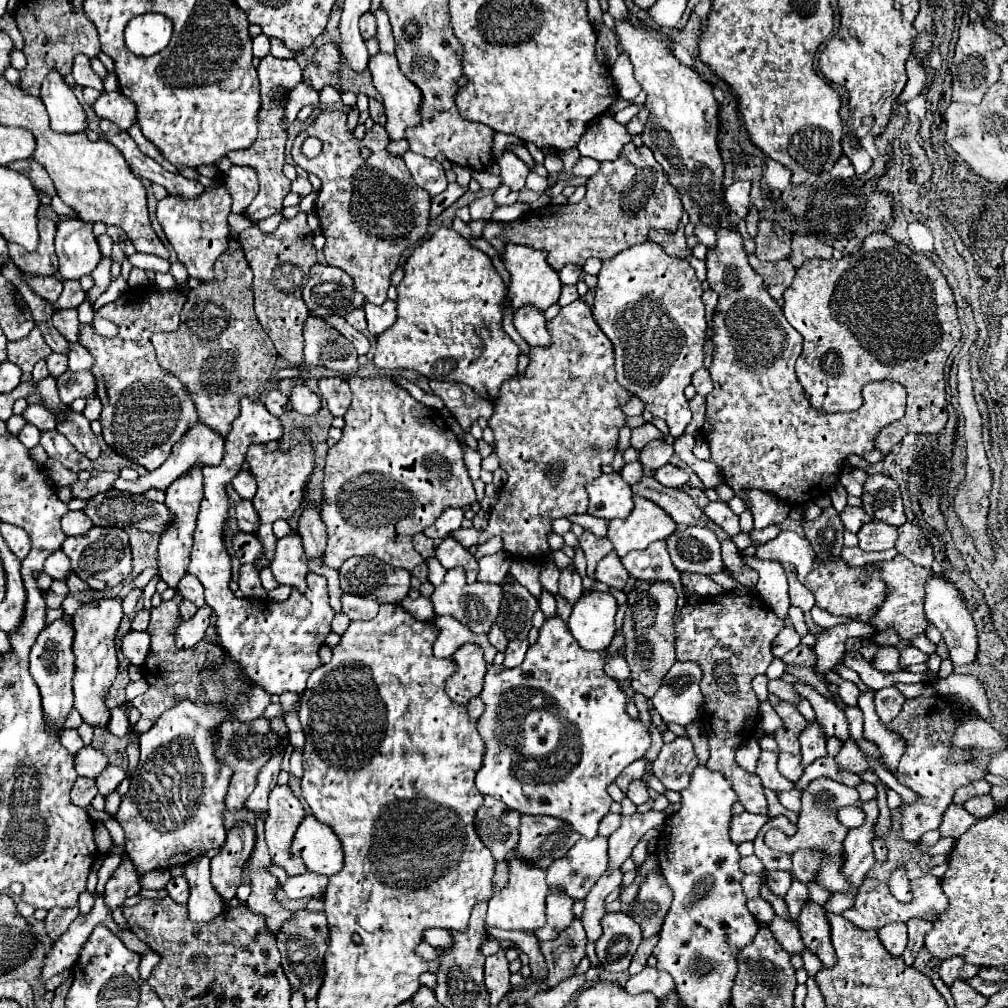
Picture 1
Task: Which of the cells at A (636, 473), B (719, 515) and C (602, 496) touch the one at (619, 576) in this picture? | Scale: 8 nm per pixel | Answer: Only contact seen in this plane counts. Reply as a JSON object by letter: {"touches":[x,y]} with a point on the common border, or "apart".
{"A":"apart","B":"apart","C":"apart"}

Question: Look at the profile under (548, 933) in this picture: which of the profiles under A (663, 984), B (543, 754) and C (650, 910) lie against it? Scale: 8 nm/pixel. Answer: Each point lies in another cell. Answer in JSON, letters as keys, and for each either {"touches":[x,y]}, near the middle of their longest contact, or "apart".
{"A":"apart","B":"apart","C":"apart"}

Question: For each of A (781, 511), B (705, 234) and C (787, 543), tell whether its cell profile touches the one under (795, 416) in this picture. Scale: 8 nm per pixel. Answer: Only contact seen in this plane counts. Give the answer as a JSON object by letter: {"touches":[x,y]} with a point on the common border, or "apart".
{"A":{"touches":[766,492]},"B":{"touches":[715,239]},"C":"apart"}

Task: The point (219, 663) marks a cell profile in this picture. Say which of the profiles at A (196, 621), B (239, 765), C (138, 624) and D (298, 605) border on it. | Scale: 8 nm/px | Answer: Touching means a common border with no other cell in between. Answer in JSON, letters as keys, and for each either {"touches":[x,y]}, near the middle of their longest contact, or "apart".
{"A":{"touches":[176,643]},"B":{"touches":[244,721]},"C":{"touches":[150,619]},"D":{"touches":[242,668]}}

